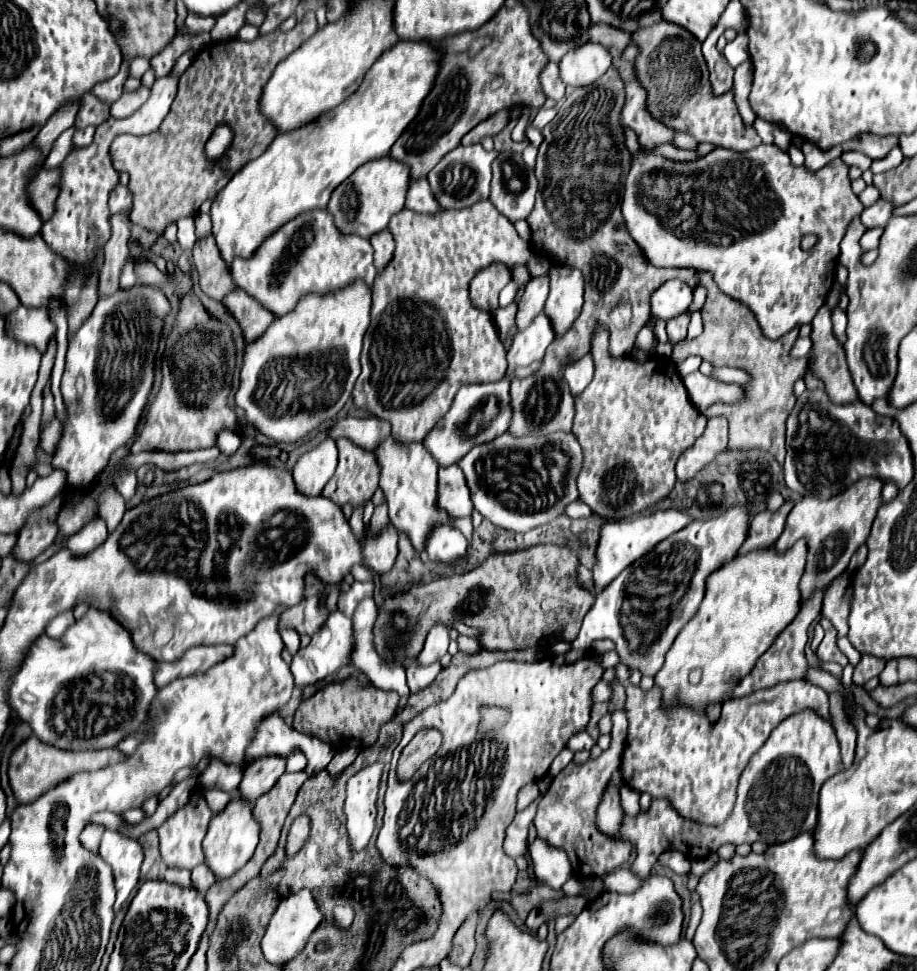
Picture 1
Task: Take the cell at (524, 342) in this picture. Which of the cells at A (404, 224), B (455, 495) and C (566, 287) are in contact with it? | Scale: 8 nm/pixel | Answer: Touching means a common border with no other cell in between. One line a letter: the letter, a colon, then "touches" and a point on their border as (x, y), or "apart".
A: touches (507, 364)
B: apart
C: touches (550, 323)

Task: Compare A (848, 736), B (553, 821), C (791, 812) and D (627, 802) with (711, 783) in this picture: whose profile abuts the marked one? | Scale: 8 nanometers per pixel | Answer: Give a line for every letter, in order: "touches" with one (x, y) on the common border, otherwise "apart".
A: touches (829, 705)
B: touches (625, 737)
C: touches (755, 754)
D: touches (632, 788)

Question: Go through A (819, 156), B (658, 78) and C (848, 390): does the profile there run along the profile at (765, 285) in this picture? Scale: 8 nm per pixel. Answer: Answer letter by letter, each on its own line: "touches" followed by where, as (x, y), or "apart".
A: touches (822, 165)
B: touches (739, 150)
C: touches (816, 313)

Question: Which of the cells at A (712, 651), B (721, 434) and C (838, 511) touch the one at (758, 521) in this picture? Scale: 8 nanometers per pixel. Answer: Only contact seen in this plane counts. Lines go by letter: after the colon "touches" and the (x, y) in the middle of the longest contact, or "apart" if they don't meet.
A: touches (755, 550)
B: apart
C: touches (784, 525)

